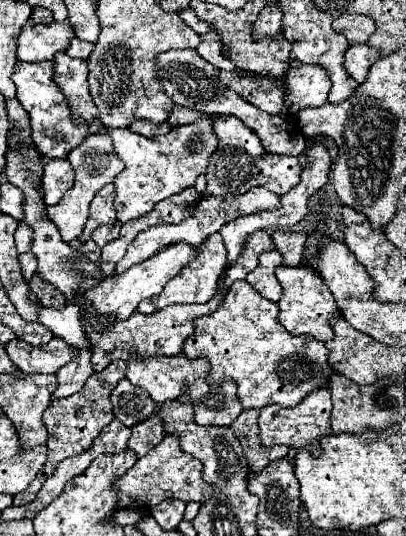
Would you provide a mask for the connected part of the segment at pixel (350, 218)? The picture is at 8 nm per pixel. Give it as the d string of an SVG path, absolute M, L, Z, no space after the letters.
M343 208L343 222L345 222L345 226L351 226L351 224L363 224L363 222L367 222L367 218L363 216L363 214L359 214L359 212L355 212L353 208Z

